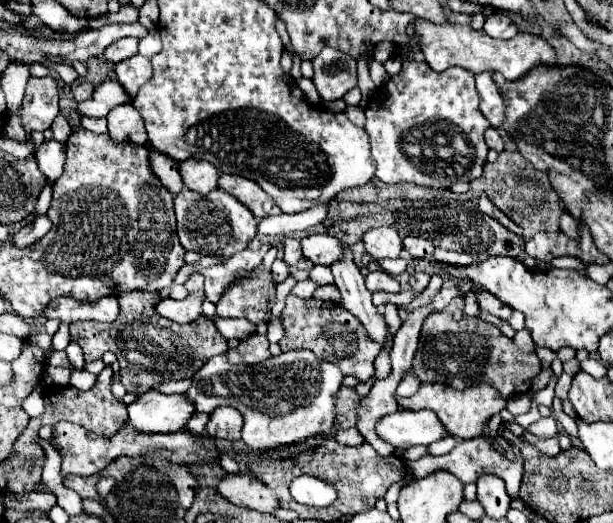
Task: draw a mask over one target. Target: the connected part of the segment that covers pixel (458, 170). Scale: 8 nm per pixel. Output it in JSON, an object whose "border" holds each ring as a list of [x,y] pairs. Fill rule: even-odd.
{"border":[[[407,46],[401,50],[401,72],[377,88],[365,108],[365,130],[371,138],[371,154],[377,160],[375,176],[385,184],[413,182],[427,188],[451,188],[453,182],[479,178],[489,152],[483,140],[489,124],[479,110],[475,74],[463,68],[435,72],[429,64],[415,62],[411,54]]]}

